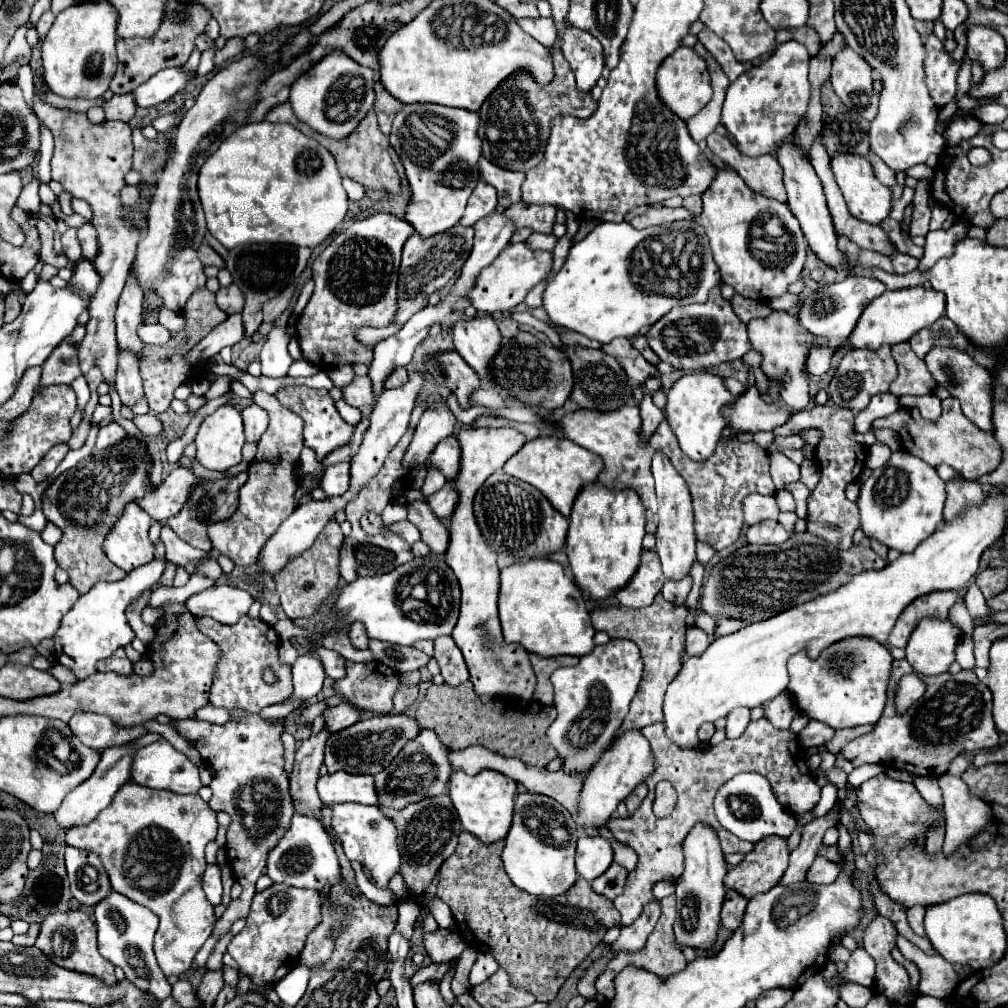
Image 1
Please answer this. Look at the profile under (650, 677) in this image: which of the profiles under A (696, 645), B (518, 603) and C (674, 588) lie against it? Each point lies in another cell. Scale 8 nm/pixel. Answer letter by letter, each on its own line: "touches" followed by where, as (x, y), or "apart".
A: touches (684, 642)
B: touches (591, 621)
C: touches (670, 601)

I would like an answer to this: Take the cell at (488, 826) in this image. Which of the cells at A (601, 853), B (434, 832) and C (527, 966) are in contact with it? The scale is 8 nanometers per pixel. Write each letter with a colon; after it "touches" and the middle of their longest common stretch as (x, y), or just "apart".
A: apart
B: touches (455, 810)
C: touches (479, 839)

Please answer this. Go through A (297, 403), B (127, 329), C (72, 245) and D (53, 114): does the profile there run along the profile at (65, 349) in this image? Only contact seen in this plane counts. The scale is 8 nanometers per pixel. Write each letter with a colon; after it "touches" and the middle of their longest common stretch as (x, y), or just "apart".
A: apart
B: apart
C: apart
D: touches (78, 360)

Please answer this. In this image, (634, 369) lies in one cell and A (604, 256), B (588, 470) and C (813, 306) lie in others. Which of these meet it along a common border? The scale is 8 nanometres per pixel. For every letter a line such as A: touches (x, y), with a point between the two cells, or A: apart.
A: touches (615, 338)
B: apart
C: apart

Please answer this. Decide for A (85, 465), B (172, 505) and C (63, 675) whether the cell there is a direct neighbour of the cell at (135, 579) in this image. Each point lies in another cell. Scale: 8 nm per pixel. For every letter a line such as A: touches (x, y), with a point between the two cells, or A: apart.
A: touches (104, 581)
B: apart
C: touches (70, 671)

